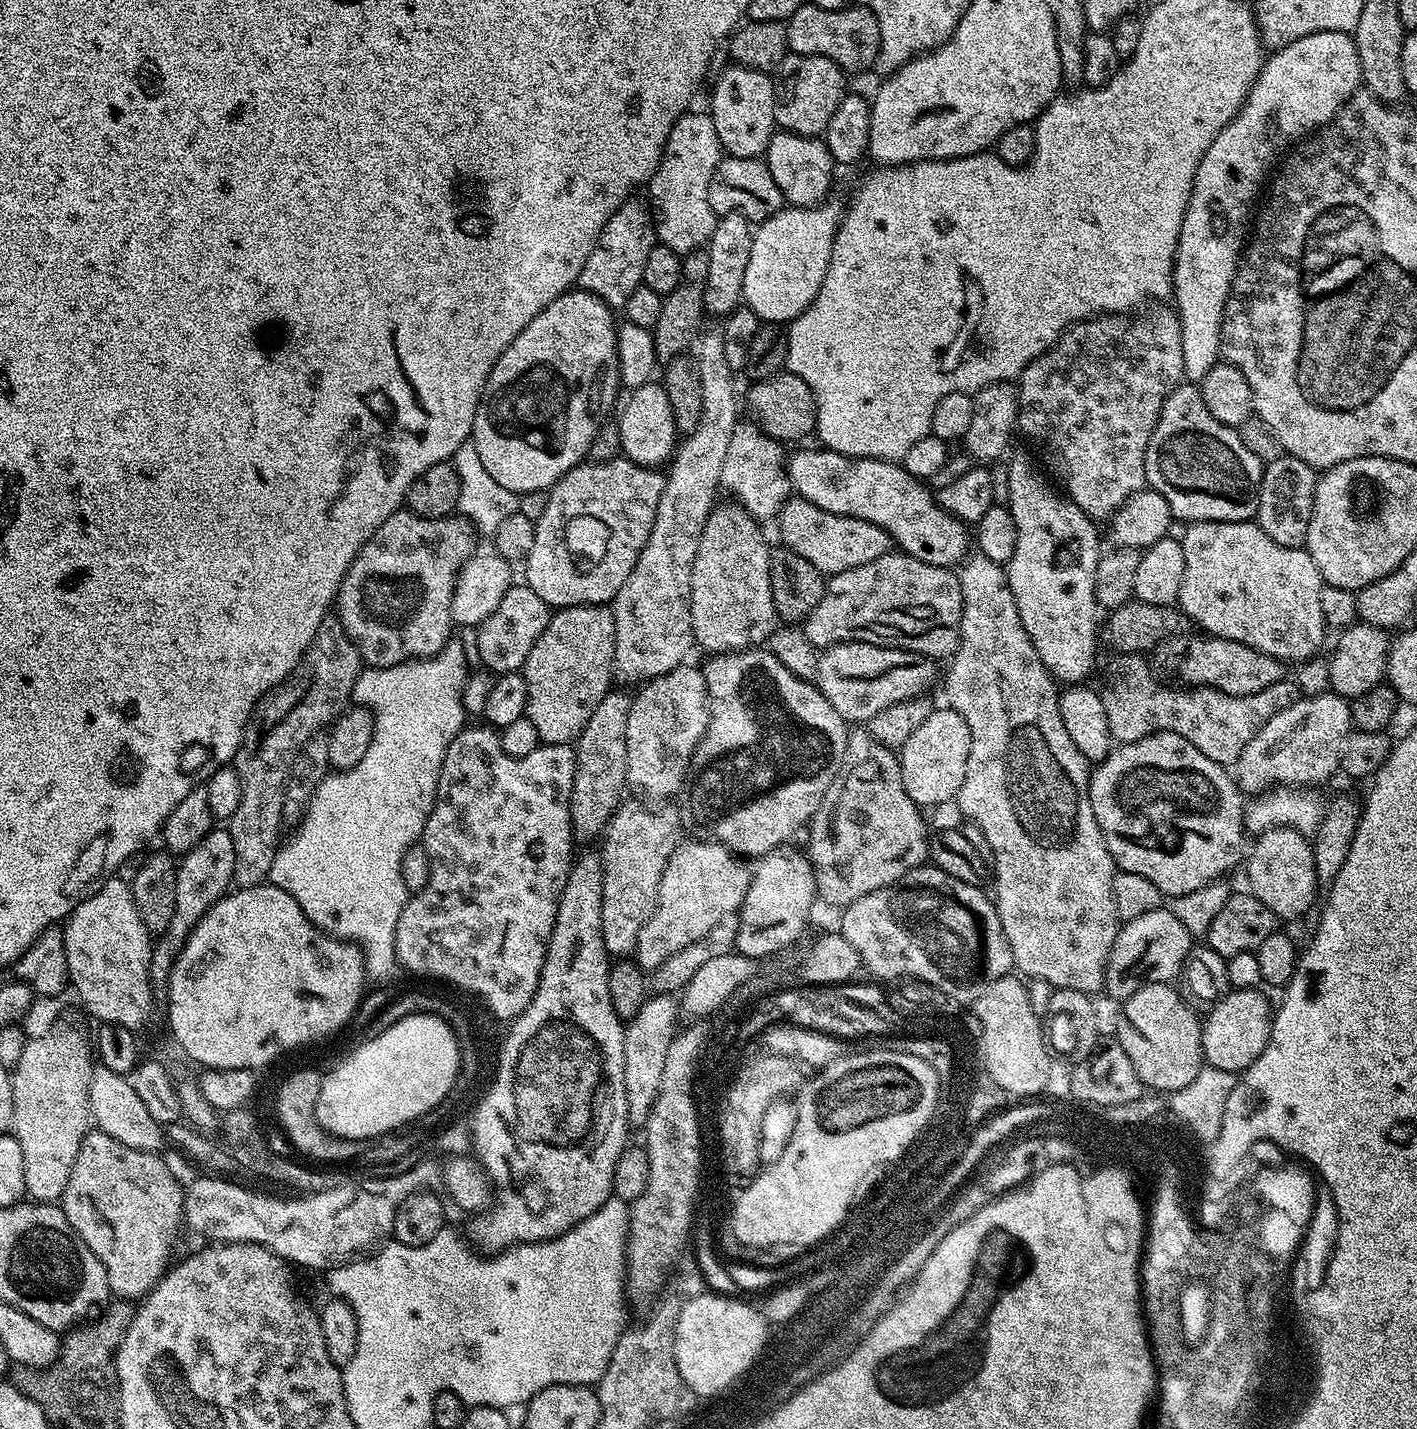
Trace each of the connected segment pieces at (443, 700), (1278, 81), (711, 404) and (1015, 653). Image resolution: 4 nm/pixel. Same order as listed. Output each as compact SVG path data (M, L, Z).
M459 638L448 641L448 645L438 653L437 656L430 656L426 660L409 660L407 664L390 666L389 668L365 667L360 673L358 681L358 700L363 707L372 712L374 718L374 734L370 742L370 750L362 754L362 762L358 766L333 771L324 777L324 781L316 787L316 792L308 802L308 811L304 813L303 820L295 825L292 837L288 841L281 843L276 849L276 857L268 871L268 880L274 886L286 890L302 906L306 918L315 928L320 928L337 940L347 940L356 945L364 955L364 970L369 977L380 980L391 968L397 967L396 951L394 950L394 930L398 926L398 914L402 914L404 904L408 901L409 891L406 882L402 878L402 858L406 850L417 843L424 835L424 827L428 821L428 815L432 812L432 807L436 801L436 787L438 786L438 774L442 770L442 762L446 758L446 750L450 742L459 734L460 729L465 727L466 713L462 706L462 690L464 683L468 681L470 667L468 660L464 657L464 644Z
M1315 32L1306 38L1298 38L1298 42L1290 42L1290 46L1273 51L1265 59L1254 86L1248 91L1244 105L1218 134L1218 138L1210 142L1210 150L1206 150L1194 174L1194 186L1176 247L1176 265L1172 267L1172 290L1174 301L1176 300L1174 311L1180 318L1184 375L1189 381L1203 380L1221 359L1220 331L1224 321L1224 307L1246 248L1246 237L1250 232L1248 215L1252 212L1252 203L1255 202L1264 179L1266 184L1273 171L1272 163L1276 159L1279 161L1289 149L1299 145L1317 128L1329 124L1361 84L1358 50L1355 39L1349 33Z
M719 331L705 333L698 344L700 354L696 356L701 378L702 418L693 432L687 433L679 441L674 455L666 468L662 498L658 498L658 514L654 518L654 526L650 530L650 538L638 554L638 562L634 570L630 570L630 578L622 582L622 590L618 590L616 599L610 607L614 614L616 627L616 645L614 646L614 676L620 680L640 680L647 682L655 676L666 674L689 659L688 651L694 648L692 634L692 615L690 614L690 570L694 562L694 554L698 550L698 542L702 534L702 526L706 526L706 518L717 503L716 492L720 488L722 466L726 462L726 446L730 446L730 434L734 434L734 426L738 422L736 416L736 390L734 388L734 369L727 365L723 353L722 338Z
M972 554L965 559L958 575L964 603L960 644L947 665L949 668L948 677L944 680L944 692L948 695L947 707L953 708L964 719L966 726L970 726L970 758L966 758L966 778L962 778L962 786L958 790L954 804L955 807L960 807L961 814L965 816L963 819L969 824L976 824L978 830L986 834L986 842L990 842L992 851L990 868L994 873L994 884L996 880L994 903L998 918L1002 922L1002 930L1006 934L1006 942L1010 942L1013 965L1017 969L1021 968L1019 971L1025 977L1045 979L1056 990L1065 988L1096 994L1096 991L1099 993L1103 989L1104 971L1118 931L1118 917L1112 897L1112 878L1118 869L1106 846L1106 838L1102 838L1098 818L1094 818L1094 806L1090 806L1090 790L1088 789L1090 762L1082 754L1082 750L1078 750L1078 746L1070 742L1070 734L1066 734L1066 726L1062 726L1062 714L1058 710L1060 692L1057 681L1053 680L1052 675L1046 670L1042 658L1038 658L1038 650L1034 650L1022 626L1022 618L1018 618L1018 606L1014 602L1014 594L1008 585L1007 571L1001 565L990 562L990 558Z

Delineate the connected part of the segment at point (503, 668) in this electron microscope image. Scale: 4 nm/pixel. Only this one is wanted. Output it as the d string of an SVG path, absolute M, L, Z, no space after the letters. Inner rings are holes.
M520 582L506 590L502 602L475 629L476 652L485 669L493 674L520 672L526 658L530 658L530 650L534 650L534 642L542 638L542 630L546 630L550 619L550 606L527 583Z

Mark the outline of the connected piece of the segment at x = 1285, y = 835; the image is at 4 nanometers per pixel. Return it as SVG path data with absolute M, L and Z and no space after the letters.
M1271 828L1259 833L1253 840L1256 841L1252 849L1250 844L1246 852L1247 887L1252 895L1262 902L1262 906L1270 906L1272 913L1281 921L1296 920L1303 912L1310 911L1316 900L1318 885L1309 837L1293 828Z

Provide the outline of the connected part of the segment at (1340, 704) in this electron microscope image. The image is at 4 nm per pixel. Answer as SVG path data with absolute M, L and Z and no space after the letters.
M1330 690L1321 696L1295 700L1286 710L1274 714L1274 718L1246 742L1246 750L1242 750L1234 765L1234 779L1241 793L1252 798L1281 786L1321 786L1332 775L1337 775L1342 742L1351 731L1352 710L1345 697Z

